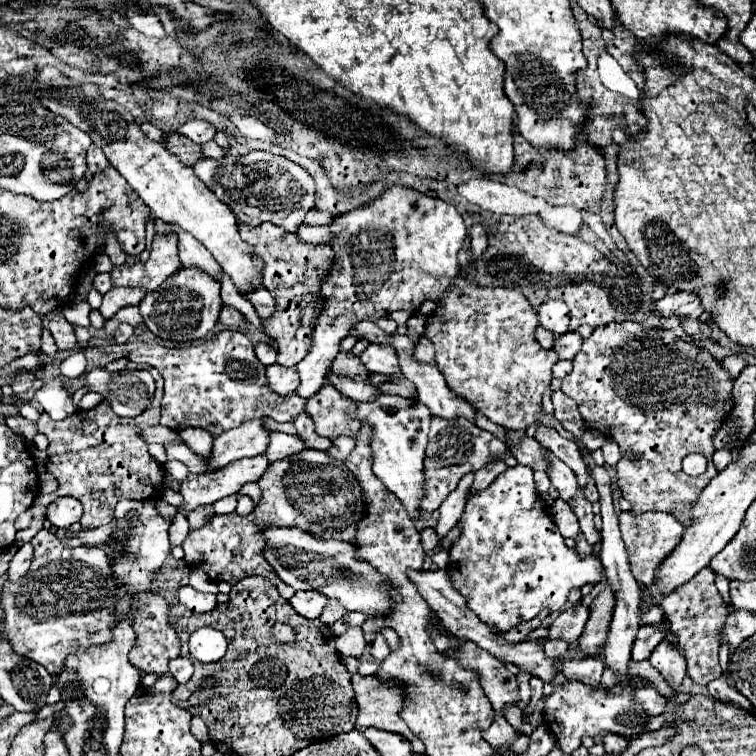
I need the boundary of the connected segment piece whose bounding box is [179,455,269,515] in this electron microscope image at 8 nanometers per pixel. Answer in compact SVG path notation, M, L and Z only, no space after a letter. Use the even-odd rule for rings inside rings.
M257 455L229 463L227 467L221 467L221 471L209 471L207 475L189 473L179 489L185 501L183 507L179 507L179 513L185 515L203 503L211 505L227 495L237 493L245 483L257 481L265 473L267 465L267 457Z

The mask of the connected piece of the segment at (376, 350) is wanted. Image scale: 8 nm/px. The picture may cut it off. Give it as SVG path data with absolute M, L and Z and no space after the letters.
M371 343L363 353L361 353L361 361L369 371L383 371L387 375L395 375L401 371L399 367L399 359L397 359L397 351L389 345L375 345Z

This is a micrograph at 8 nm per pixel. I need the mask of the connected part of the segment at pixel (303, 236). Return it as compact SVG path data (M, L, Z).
M307 225L299 227L299 229L295 231L295 235L297 235L303 243L323 243L323 241L327 241L327 239L331 237L325 227L307 227Z

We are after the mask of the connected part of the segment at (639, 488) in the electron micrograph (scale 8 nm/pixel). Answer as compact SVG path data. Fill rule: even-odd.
M609 323L609 325L597 327L597 329L591 333L591 337L587 337L587 339L583 341L579 353L577 353L575 359L573 359L573 371L571 371L571 373L563 379L563 383L561 383L561 391L563 391L565 395L569 395L569 397L577 403L579 413L581 413L583 419L589 423L589 429L597 429L597 431L603 433L605 437L611 437L613 441L617 441L617 445L621 447L623 453L633 451L633 453L639 455L639 459L629 459L629 457L623 455L623 457L619 459L619 463L617 463L617 485L619 485L619 489L623 491L623 497L631 503L631 513L665 511L665 513L671 513L673 517L677 517L683 525L691 523L691 507L695 505L695 499L699 497L699 491L703 491L703 487L717 475L717 469L715 469L715 465L711 463L711 457L713 457L713 443L711 443L711 439L713 439L715 431L719 431L721 421L723 421L723 417L727 415L727 411L729 411L729 407L731 407L731 389L733 389L733 379L731 379L731 375L721 369L721 365L711 357L709 351L699 349L699 347L695 347L695 345L691 345L691 343L685 343L683 339L679 339L677 335L673 335L671 331L663 331L663 329L659 329L659 327L649 327L649 329L645 329L645 327L639 325L639 323ZM617 351L625 351L623 357L617 357ZM681 407L683 407L683 417L677 417L677 409L681 409ZM689 453L701 453L701 455L707 457L707 471L705 471L705 475L689 477L689 475L683 473L681 461L683 461L683 457L689 455Z

